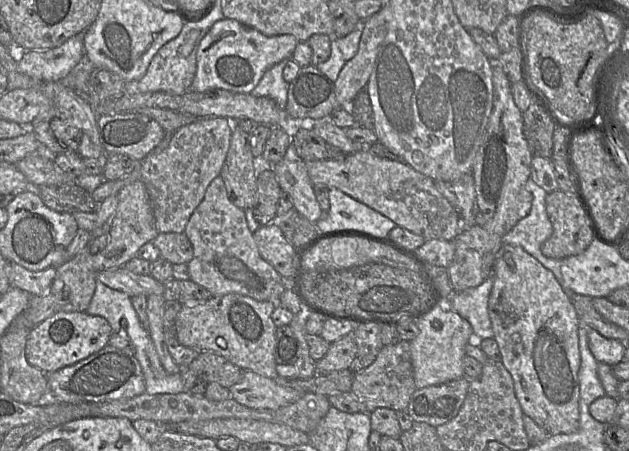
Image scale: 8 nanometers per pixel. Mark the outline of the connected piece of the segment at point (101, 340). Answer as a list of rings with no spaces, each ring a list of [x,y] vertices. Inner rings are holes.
[[[59,312],[30,331],[26,341],[25,357],[29,364],[49,374],[100,351],[108,345],[111,334],[109,322],[101,316],[86,312]]]

